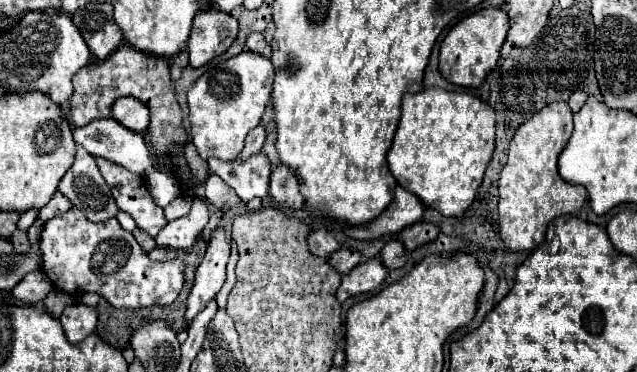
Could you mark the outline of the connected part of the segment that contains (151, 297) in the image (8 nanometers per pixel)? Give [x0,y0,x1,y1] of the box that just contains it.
[39,206,183,308]

